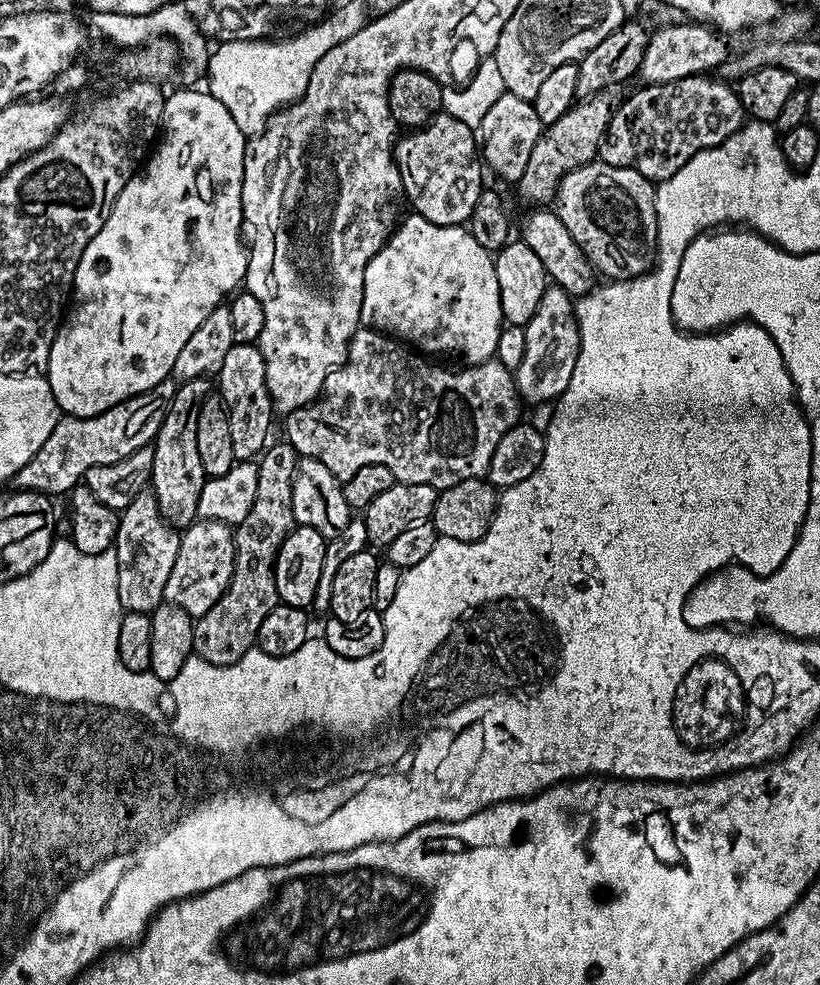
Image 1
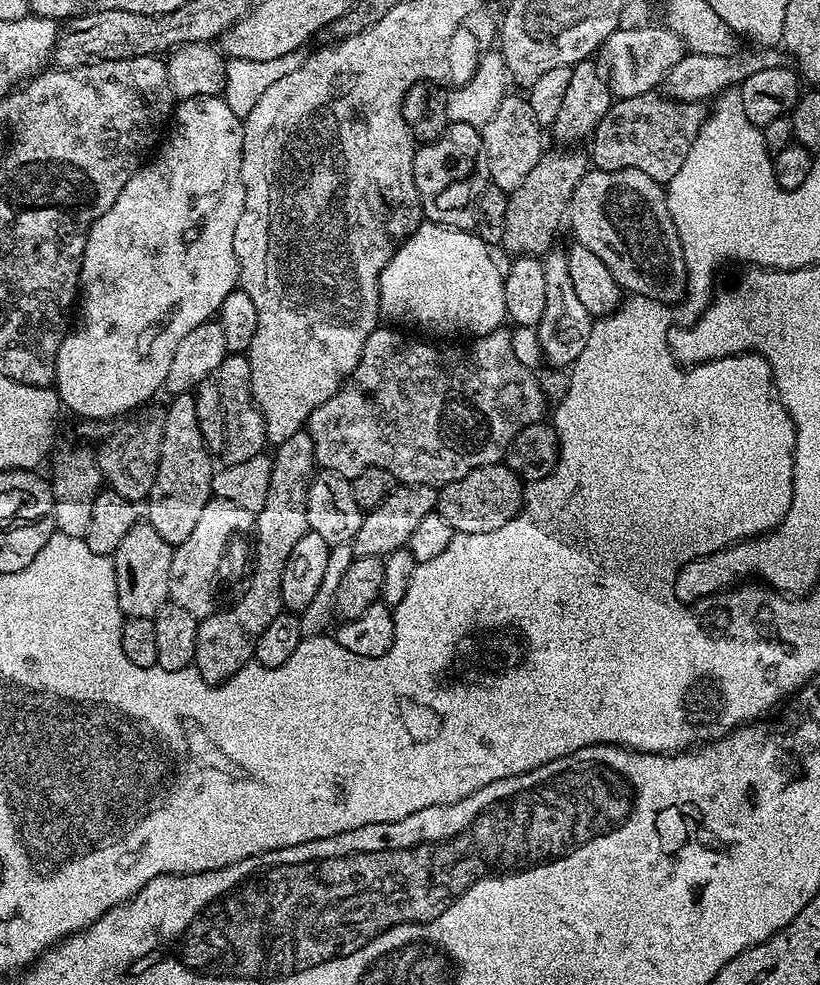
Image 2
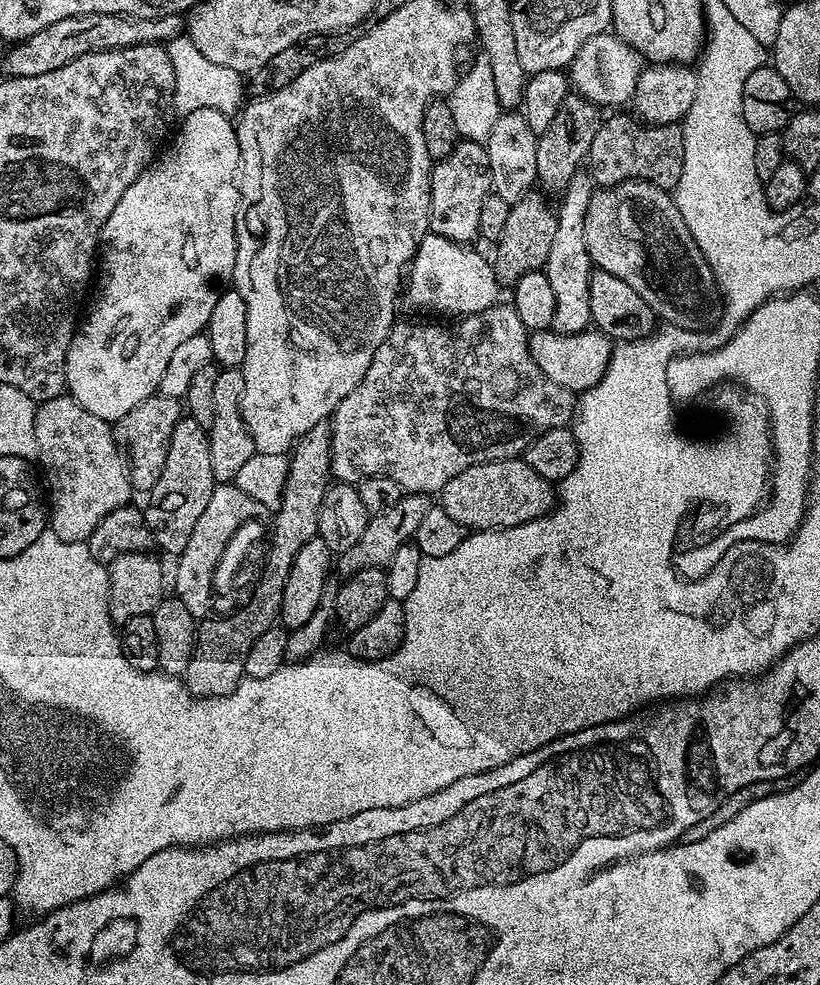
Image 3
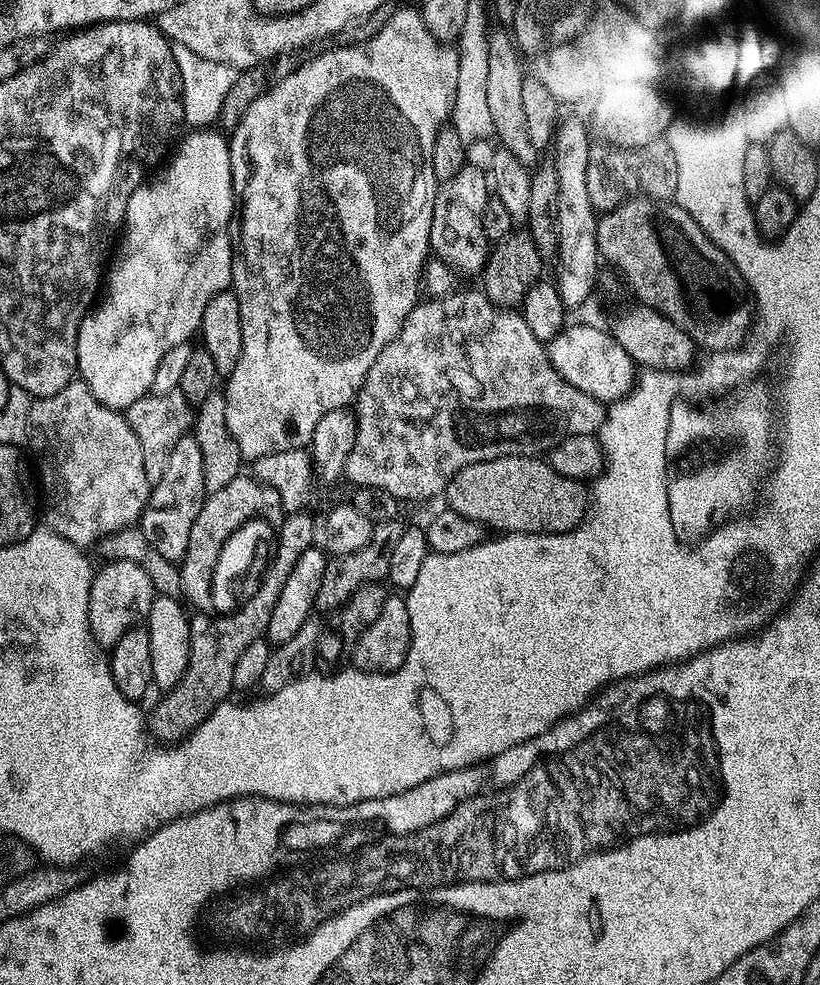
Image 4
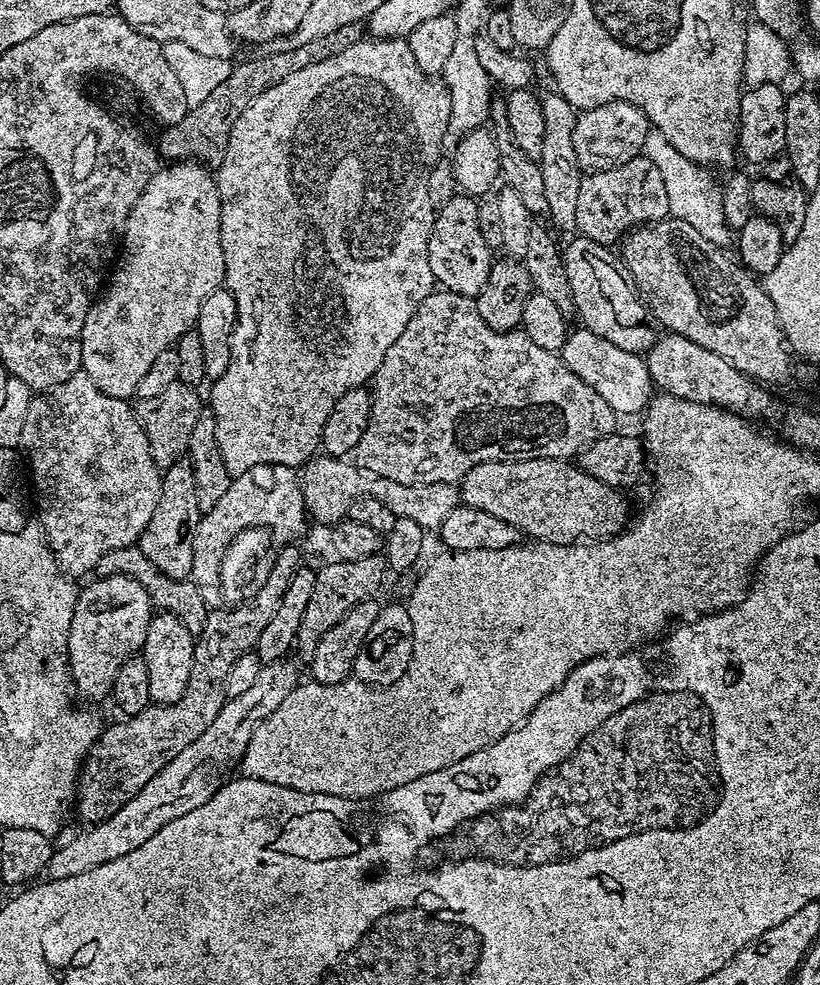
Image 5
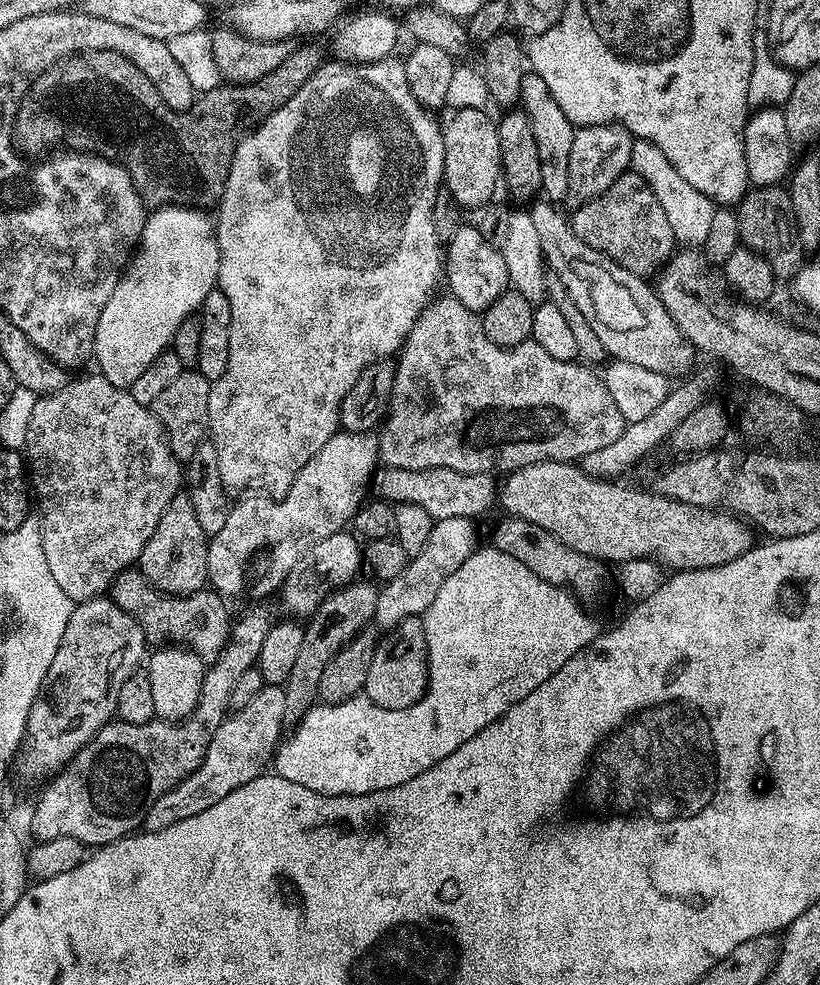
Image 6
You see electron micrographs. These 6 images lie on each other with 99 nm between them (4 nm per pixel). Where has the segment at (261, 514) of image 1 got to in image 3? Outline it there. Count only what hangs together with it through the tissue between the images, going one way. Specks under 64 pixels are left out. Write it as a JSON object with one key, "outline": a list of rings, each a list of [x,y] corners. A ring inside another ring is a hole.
{"outline":[[[327,423],[316,424],[296,441],[290,452],[286,486],[280,497],[280,507],[275,509],[276,521],[270,524],[270,543],[266,548],[260,575],[255,581],[252,595],[244,605],[228,615],[217,615],[199,621],[196,629],[196,649],[190,666],[183,674],[189,692],[202,696],[225,696],[245,679],[244,663],[254,638],[277,623],[282,606],[282,590],[286,590],[286,578],[290,566],[294,566],[294,554],[318,535],[320,507],[330,487],[332,476],[332,430]]]}

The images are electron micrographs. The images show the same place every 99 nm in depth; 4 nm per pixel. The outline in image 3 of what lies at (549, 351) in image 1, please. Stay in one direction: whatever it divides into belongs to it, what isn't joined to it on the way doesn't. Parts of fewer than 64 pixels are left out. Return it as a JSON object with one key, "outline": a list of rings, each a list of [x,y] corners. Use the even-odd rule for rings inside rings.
{"outline":[[[581,170],[568,183],[568,188],[562,193],[564,205],[559,205],[558,208],[554,246],[550,246],[550,258],[546,271],[556,298],[556,313],[552,319],[552,328],[560,334],[582,332],[592,324],[590,282],[594,265],[586,246],[586,216],[590,210],[593,191],[594,181],[591,175]]]}

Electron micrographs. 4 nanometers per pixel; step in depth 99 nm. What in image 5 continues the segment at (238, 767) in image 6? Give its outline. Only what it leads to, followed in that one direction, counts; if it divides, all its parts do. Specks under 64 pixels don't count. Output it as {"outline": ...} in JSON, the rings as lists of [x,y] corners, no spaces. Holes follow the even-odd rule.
{"outline":[[[292,658],[263,665],[258,682],[254,682],[250,690],[225,700],[222,710],[218,710],[218,718],[210,722],[210,727],[197,740],[190,742],[190,746],[186,746],[186,750],[182,750],[174,762],[150,778],[150,782],[146,782],[146,786],[142,786],[142,790],[138,790],[138,794],[134,794],[126,806],[110,814],[110,818],[93,823],[93,828],[78,833],[61,848],[59,845],[48,863],[47,879],[70,878],[74,874],[92,870],[94,866],[102,866],[102,862],[122,858],[122,854],[130,854],[130,850],[142,846],[142,842],[158,834],[162,826],[174,822],[174,818],[182,818],[182,814],[190,814],[190,810],[198,810],[198,806],[210,802],[210,798],[214,798],[217,790],[235,773],[232,771],[238,768],[247,755],[252,735],[260,721],[274,714],[274,710],[278,710],[278,706],[282,706],[296,685],[301,683],[299,666]]]}

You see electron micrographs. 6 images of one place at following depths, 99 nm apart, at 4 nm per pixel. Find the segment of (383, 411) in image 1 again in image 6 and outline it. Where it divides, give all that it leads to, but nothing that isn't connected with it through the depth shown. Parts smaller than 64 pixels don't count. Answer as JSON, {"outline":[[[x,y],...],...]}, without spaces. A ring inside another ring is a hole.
{"outline":[[[451,298],[433,299],[428,307],[420,313],[410,334],[404,339],[404,344],[400,347],[395,361],[396,373],[392,383],[392,394],[388,401],[386,415],[378,428],[378,460],[381,465],[390,468],[401,468],[411,472],[445,468],[459,472],[491,473],[492,468],[511,470],[543,460],[576,462],[594,450],[602,450],[602,446],[610,446],[610,442],[614,442],[614,438],[621,436],[626,427],[622,410],[618,410],[614,398],[610,398],[610,390],[606,390],[603,379],[597,373],[595,376],[588,369],[591,367],[587,363],[550,358],[550,354],[546,354],[546,350],[542,350],[542,346],[538,346],[536,341],[531,338],[524,344],[513,348],[500,348],[494,342],[490,342],[490,338],[486,338],[481,317],[477,313],[471,312],[466,306],[462,306],[462,302]]]}

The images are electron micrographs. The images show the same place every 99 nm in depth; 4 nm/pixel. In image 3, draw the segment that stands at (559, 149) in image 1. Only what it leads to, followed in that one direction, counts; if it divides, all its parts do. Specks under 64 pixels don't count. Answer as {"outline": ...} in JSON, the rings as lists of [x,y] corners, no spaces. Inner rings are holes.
{"outline":[[[533,190],[519,197],[512,204],[510,218],[506,218],[506,227],[503,228],[499,240],[494,244],[496,279],[501,285],[515,285],[516,281],[522,279],[526,274],[541,271],[547,265],[550,258],[550,246],[554,246],[558,219],[557,209],[551,208],[547,199],[549,200],[547,195]]]}

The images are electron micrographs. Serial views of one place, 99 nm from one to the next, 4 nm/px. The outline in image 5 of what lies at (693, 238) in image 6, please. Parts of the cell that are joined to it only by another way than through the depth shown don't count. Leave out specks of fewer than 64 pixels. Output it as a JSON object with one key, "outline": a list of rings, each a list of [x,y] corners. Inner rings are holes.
{"outline":[[[649,131],[642,153],[647,160],[654,162],[662,170],[662,182],[666,182],[666,198],[670,198],[670,213],[675,219],[690,222],[702,238],[721,246],[727,245],[730,229],[724,217],[724,194],[711,176],[709,169],[693,164],[690,158],[678,154],[674,146],[658,131]]]}

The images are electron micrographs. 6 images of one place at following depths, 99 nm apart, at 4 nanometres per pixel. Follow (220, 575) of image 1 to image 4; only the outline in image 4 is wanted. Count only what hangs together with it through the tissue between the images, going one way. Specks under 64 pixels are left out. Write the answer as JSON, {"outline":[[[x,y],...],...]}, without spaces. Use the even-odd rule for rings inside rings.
{"outline":[[[241,474],[230,482],[226,482],[226,486],[222,486],[222,490],[208,492],[205,495],[204,504],[198,510],[198,518],[194,518],[194,526],[190,530],[190,543],[186,545],[186,554],[178,564],[183,599],[193,609],[196,607],[197,613],[208,614],[213,611],[211,584],[218,556],[222,552],[222,546],[226,545],[226,540],[240,526],[253,519],[254,514],[264,514],[264,511],[267,510],[267,502],[262,497],[256,496],[260,491],[262,491],[262,485],[255,476]]]}

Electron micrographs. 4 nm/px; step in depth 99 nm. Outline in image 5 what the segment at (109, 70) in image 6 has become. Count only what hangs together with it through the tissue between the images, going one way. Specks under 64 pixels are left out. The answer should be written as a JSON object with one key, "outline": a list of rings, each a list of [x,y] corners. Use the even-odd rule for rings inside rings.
{"outline":[[[363,23],[342,26],[331,34],[322,34],[322,38],[314,38],[311,42],[302,42],[302,46],[285,47],[285,52],[272,52],[258,60],[248,60],[245,64],[236,64],[229,77],[217,87],[198,106],[189,108],[187,114],[177,124],[169,124],[162,134],[162,154],[168,162],[199,162],[205,166],[219,166],[224,162],[224,152],[228,149],[230,130],[234,122],[270,86],[274,86],[291,72],[302,70],[314,62],[326,62],[326,58],[334,58],[334,54],[342,54],[342,50],[350,50],[358,41],[365,39],[366,28]]]}

